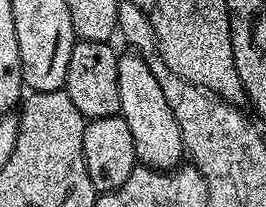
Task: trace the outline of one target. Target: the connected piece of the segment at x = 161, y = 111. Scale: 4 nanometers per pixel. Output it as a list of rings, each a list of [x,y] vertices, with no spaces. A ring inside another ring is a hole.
[[[124,51],[119,54],[118,95],[120,96],[119,116],[126,119],[130,135],[134,135],[134,151],[139,164],[165,171],[177,168],[185,156],[182,143],[182,131],[178,131],[178,119],[162,95],[162,86],[154,79],[154,71],[135,51]]]

